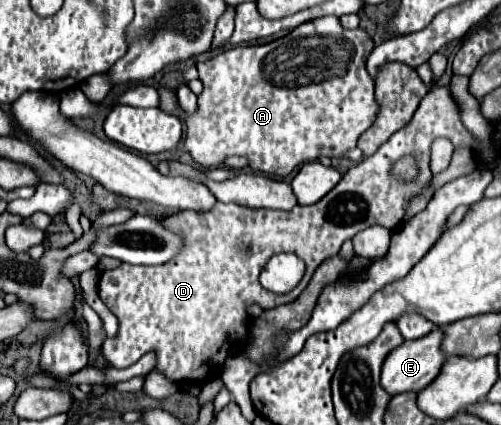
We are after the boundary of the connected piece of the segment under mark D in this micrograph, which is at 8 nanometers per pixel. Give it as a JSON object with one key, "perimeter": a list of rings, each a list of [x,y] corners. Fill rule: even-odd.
{"perimeter":[[[434,86],[402,130],[394,132],[372,156],[352,166],[342,180],[312,206],[294,206],[290,212],[284,212],[216,202],[210,212],[184,210],[164,216],[162,226],[168,230],[202,230],[202,234],[182,232],[184,248],[166,264],[120,264],[114,270],[102,272],[98,294],[120,322],[118,334],[106,338],[102,344],[102,354],[108,364],[114,368],[128,368],[146,352],[154,352],[154,370],[172,382],[206,382],[216,378],[230,350],[236,346],[242,348],[248,340],[248,306],[258,304],[260,308],[274,308],[294,302],[308,286],[314,270],[326,258],[336,256],[344,240],[374,224],[390,230],[400,224],[408,200],[420,194],[430,182],[430,144],[438,136],[452,140],[454,146],[476,148],[476,140],[464,128],[450,92]],[[408,154],[414,154],[418,160],[418,176],[412,182],[400,182],[392,176],[392,168]],[[278,252],[300,254],[308,266],[292,294],[270,294],[258,282],[262,266]],[[226,344],[228,354],[222,352]]]}

